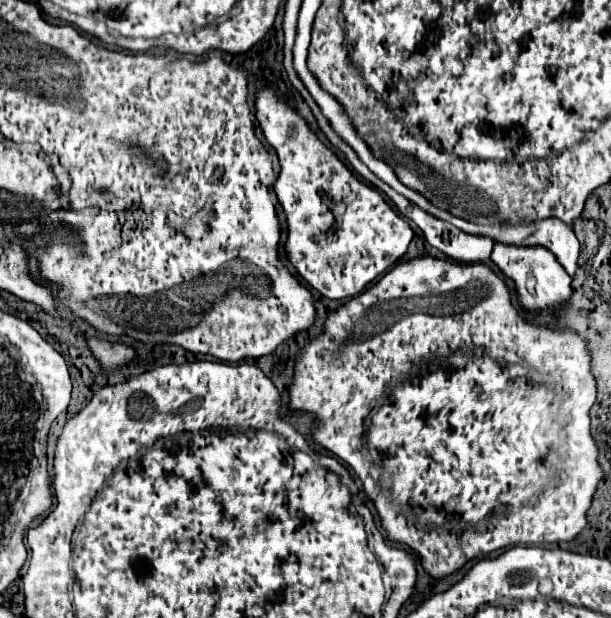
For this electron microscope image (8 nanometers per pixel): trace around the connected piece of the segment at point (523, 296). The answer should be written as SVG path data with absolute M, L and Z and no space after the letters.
M495 242L491 260L499 266L499 270L505 276L513 280L519 302L529 314L539 314L539 312L559 308L571 296L571 276L557 262L557 258L551 256L551 252L543 246L511 246L511 244Z

